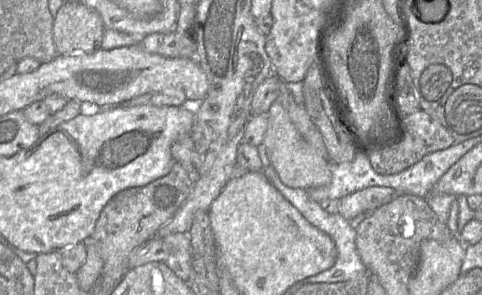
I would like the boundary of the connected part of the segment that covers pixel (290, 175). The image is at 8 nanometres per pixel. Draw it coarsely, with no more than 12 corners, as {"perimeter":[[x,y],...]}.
{"perimeter":[[278,102],[263,139],[290,188],[320,188],[332,174]]}

